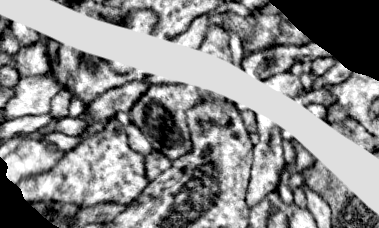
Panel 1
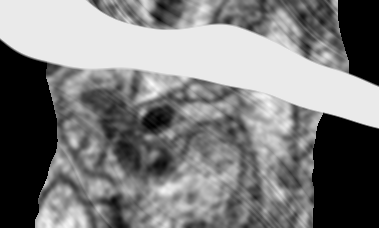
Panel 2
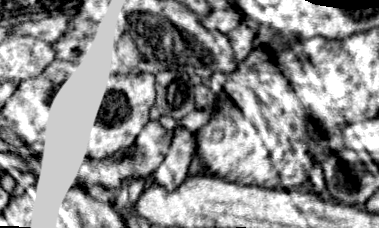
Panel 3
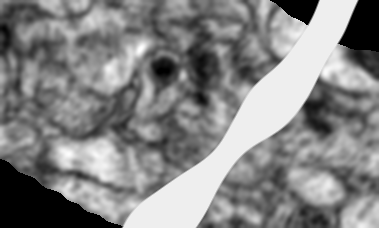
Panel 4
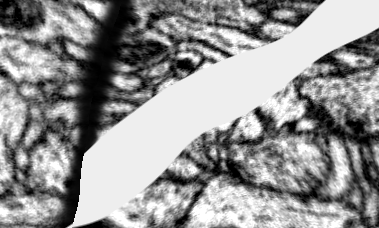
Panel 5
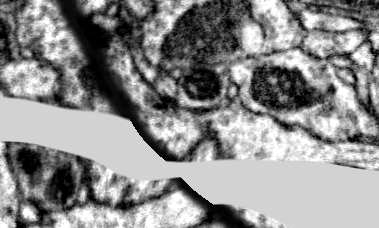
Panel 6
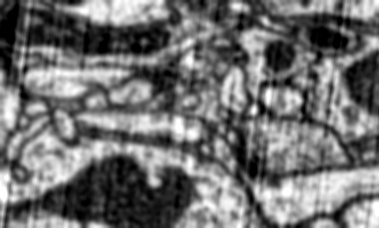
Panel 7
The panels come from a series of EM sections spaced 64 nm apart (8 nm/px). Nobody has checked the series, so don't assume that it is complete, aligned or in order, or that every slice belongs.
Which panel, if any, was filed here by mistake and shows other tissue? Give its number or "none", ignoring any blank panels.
1

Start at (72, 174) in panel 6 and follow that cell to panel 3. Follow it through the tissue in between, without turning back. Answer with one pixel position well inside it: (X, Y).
(353, 177)

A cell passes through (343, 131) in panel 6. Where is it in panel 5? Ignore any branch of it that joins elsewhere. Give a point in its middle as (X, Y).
(248, 128)

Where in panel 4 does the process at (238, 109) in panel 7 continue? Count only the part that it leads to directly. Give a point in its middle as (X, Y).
(147, 90)

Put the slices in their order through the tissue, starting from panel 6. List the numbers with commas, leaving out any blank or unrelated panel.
6, 3, 2, 4, 5, 7

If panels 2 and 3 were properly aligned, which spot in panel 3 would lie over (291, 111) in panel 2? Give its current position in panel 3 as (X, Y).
(177, 224)

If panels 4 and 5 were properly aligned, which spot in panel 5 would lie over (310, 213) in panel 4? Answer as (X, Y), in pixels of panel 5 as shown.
(54, 138)

